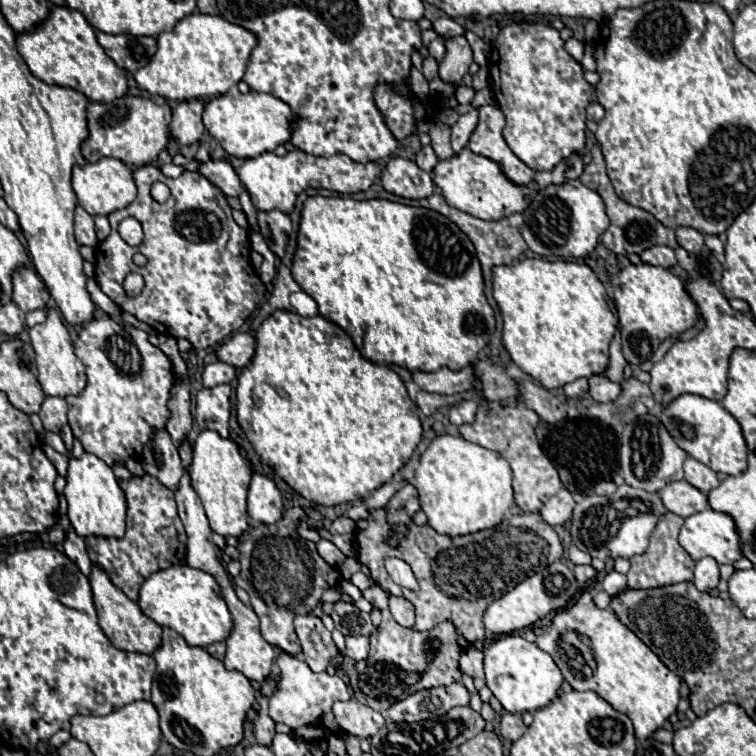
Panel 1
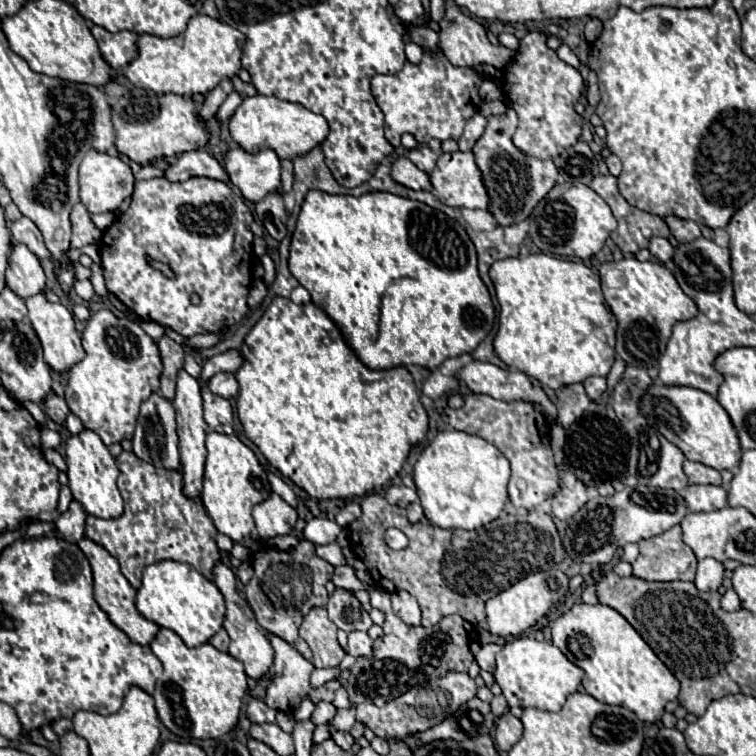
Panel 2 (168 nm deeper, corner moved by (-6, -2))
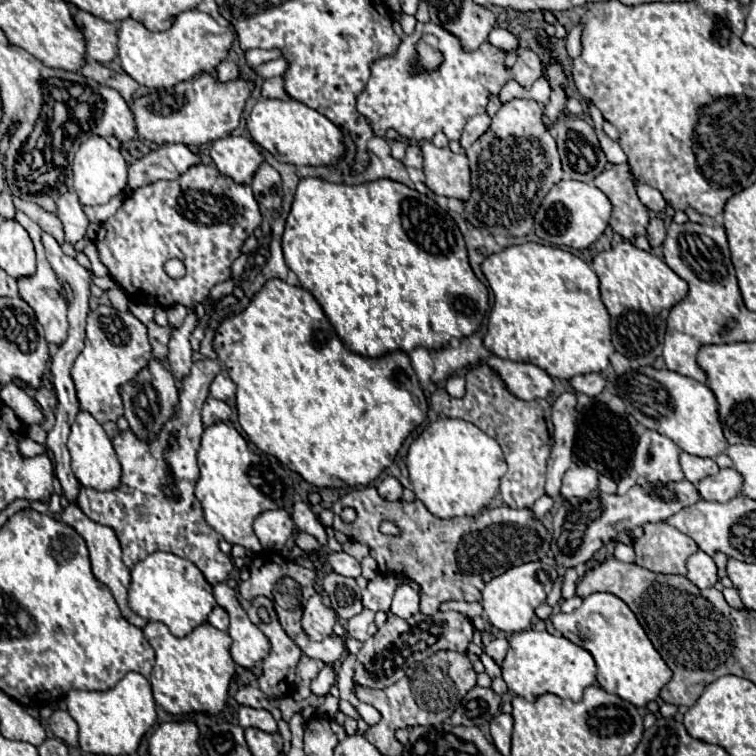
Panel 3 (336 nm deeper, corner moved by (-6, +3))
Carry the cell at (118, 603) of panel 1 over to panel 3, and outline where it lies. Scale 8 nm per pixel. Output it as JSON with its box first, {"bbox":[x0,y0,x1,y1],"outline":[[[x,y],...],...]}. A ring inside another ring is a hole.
{"bbox":[59,503,147,629],"outline":[[[69,503],[69,505],[61,511],[59,517],[61,517],[63,523],[71,525],[71,527],[85,539],[87,549],[89,549],[89,555],[91,555],[93,573],[95,573],[95,577],[97,577],[101,583],[105,583],[105,585],[109,587],[109,591],[113,593],[113,597],[115,597],[115,601],[117,601],[117,605],[119,605],[119,609],[121,609],[121,613],[123,613],[123,617],[125,617],[131,625],[143,629],[143,627],[147,625],[147,621],[145,621],[143,617],[135,615],[135,613],[129,609],[129,603],[127,603],[127,585],[129,585],[129,581],[131,581],[131,573],[129,573],[127,565],[121,561],[121,545],[119,545],[119,539],[117,539],[115,531],[113,531],[111,527],[107,527],[107,525],[101,525],[101,523],[91,521],[91,519],[79,509],[77,503]]]}

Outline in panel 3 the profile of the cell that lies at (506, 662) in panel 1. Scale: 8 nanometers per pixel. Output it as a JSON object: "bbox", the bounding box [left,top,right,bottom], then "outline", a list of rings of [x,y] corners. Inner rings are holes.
{"bbox":[501,629,597,703],"outline":[[[535,629],[513,633],[501,671],[507,687],[515,695],[531,701],[543,693],[553,693],[577,703],[583,697],[583,691],[597,679],[597,665],[589,651],[571,643],[563,635],[551,635],[547,631],[541,633]]]}

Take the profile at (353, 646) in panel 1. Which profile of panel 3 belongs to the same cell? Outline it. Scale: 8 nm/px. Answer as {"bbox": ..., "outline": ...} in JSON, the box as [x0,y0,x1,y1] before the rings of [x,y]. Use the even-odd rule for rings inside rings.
{"bbox":[349,609,375,641],"outline":[[[363,609],[359,615],[355,615],[355,617],[351,617],[349,619],[349,633],[351,633],[351,637],[353,639],[359,639],[359,641],[367,641],[367,627],[369,627],[369,623],[373,623],[375,618],[375,613],[373,611],[369,611],[369,609]]]}

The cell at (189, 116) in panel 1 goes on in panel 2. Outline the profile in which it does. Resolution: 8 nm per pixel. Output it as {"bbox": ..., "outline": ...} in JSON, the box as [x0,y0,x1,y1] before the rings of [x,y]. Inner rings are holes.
{"bbox":[199,80,233,122],"outline":[[[223,80],[215,90],[211,90],[211,92],[205,96],[203,104],[201,104],[199,118],[201,118],[201,120],[205,120],[205,122],[209,122],[209,120],[215,116],[215,112],[219,110],[219,106],[223,104],[223,100],[227,98],[227,94],[229,94],[231,90],[233,90],[231,80]]]}

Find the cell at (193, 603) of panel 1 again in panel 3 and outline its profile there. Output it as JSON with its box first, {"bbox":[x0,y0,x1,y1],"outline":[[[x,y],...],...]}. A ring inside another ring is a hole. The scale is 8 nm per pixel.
{"bbox":[127,551,215,637],"outline":[[[155,551],[131,567],[131,583],[127,591],[131,611],[147,621],[161,621],[175,637],[185,637],[197,625],[207,621],[207,613],[215,607],[213,587],[207,585],[199,569],[173,553]]]}

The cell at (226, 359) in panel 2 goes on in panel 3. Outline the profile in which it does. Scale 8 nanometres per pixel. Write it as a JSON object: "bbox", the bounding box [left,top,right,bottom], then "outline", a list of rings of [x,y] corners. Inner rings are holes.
{"bbox":[77,359,233,585],"outline":[[[209,359],[193,363],[189,375],[181,381],[175,415],[165,421],[153,441],[141,441],[131,429],[121,431],[111,439],[123,469],[119,489],[97,491],[79,485],[77,505],[93,521],[115,529],[127,567],[153,551],[167,551],[189,559],[211,585],[225,581],[233,569],[231,557],[219,549],[219,533],[203,521],[203,509],[193,493],[195,477],[199,477],[197,449],[203,433],[199,411],[209,397],[209,385],[219,371],[221,367]]]}

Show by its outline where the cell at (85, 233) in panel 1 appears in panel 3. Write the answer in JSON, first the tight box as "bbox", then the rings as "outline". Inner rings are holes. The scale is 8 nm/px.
{"bbox":[55,191,89,245],"outline":[[[67,191],[67,193],[59,195],[55,205],[57,205],[57,217],[63,223],[65,241],[75,245],[79,239],[83,239],[83,235],[89,227],[87,215],[83,213],[83,205],[79,203],[79,199],[75,197],[73,191]]]}

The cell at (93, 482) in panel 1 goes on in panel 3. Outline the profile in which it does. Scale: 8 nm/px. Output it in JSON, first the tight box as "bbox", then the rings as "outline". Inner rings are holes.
{"bbox":[67,411,121,491],"outline":[[[89,411],[77,413],[77,417],[71,425],[71,435],[69,435],[67,447],[69,447],[71,459],[73,459],[73,463],[71,463],[73,473],[75,473],[75,477],[79,479],[81,485],[87,485],[87,487],[93,487],[93,489],[99,489],[99,491],[111,491],[119,485],[121,465],[119,465],[119,459],[113,451],[111,439],[107,437],[103,427],[93,419],[93,415]]]}

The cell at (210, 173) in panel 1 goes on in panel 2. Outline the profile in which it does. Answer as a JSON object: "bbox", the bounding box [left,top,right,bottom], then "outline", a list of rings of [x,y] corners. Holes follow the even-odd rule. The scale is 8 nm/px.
{"bbox":[165,150,229,182],"outline":[[[191,150],[179,156],[179,160],[165,170],[165,178],[171,182],[183,182],[191,176],[205,176],[221,182],[229,182],[227,170],[205,150]]]}

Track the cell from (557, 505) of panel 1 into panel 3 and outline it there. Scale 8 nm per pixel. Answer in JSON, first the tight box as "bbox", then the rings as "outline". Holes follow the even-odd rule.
{"bbox":[561,465,599,499],"outline":[[[575,465],[563,477],[561,495],[565,499],[569,499],[569,497],[585,497],[593,489],[597,489],[597,485],[599,485],[599,473],[595,469]]]}

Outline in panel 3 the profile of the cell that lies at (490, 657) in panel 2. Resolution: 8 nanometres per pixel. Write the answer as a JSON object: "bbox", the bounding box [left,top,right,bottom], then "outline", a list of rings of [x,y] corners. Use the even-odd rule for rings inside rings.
{"bbox":[483,635,509,665],"outline":[[[503,635],[493,637],[493,639],[491,639],[491,641],[487,641],[487,645],[483,647],[483,651],[485,651],[485,653],[487,653],[487,655],[497,663],[497,665],[501,665],[501,663],[503,663],[507,649],[509,649],[509,643],[507,643],[507,639],[505,639]]]}

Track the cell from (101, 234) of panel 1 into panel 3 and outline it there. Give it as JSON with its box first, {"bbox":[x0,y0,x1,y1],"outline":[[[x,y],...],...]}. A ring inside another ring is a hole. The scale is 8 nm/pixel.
{"bbox":[83,195,123,225],"outline":[[[117,195],[117,197],[113,197],[113,199],[111,199],[109,203],[105,203],[105,205],[85,207],[83,211],[85,211],[87,219],[89,219],[93,225],[101,225],[103,221],[107,221],[107,217],[111,217],[111,215],[119,209],[121,203],[123,203],[123,195]]]}

